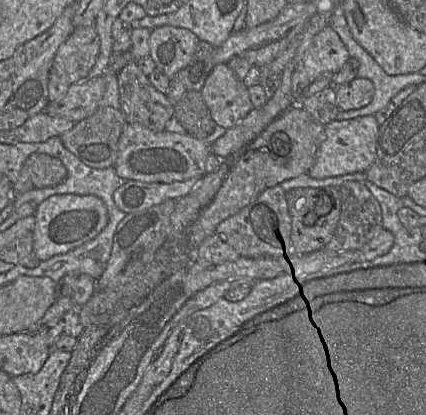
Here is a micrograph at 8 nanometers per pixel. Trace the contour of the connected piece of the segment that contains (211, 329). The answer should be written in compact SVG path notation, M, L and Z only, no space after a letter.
M279 275L276 278L255 282L249 294L240 301L230 302L222 297L210 307L190 315L186 319L180 346L173 359L170 372L153 389L151 396L159 398L191 364L210 355L210 350L217 344L234 335L255 316L293 299L306 286L306 283L293 281L293 277L289 275Z

